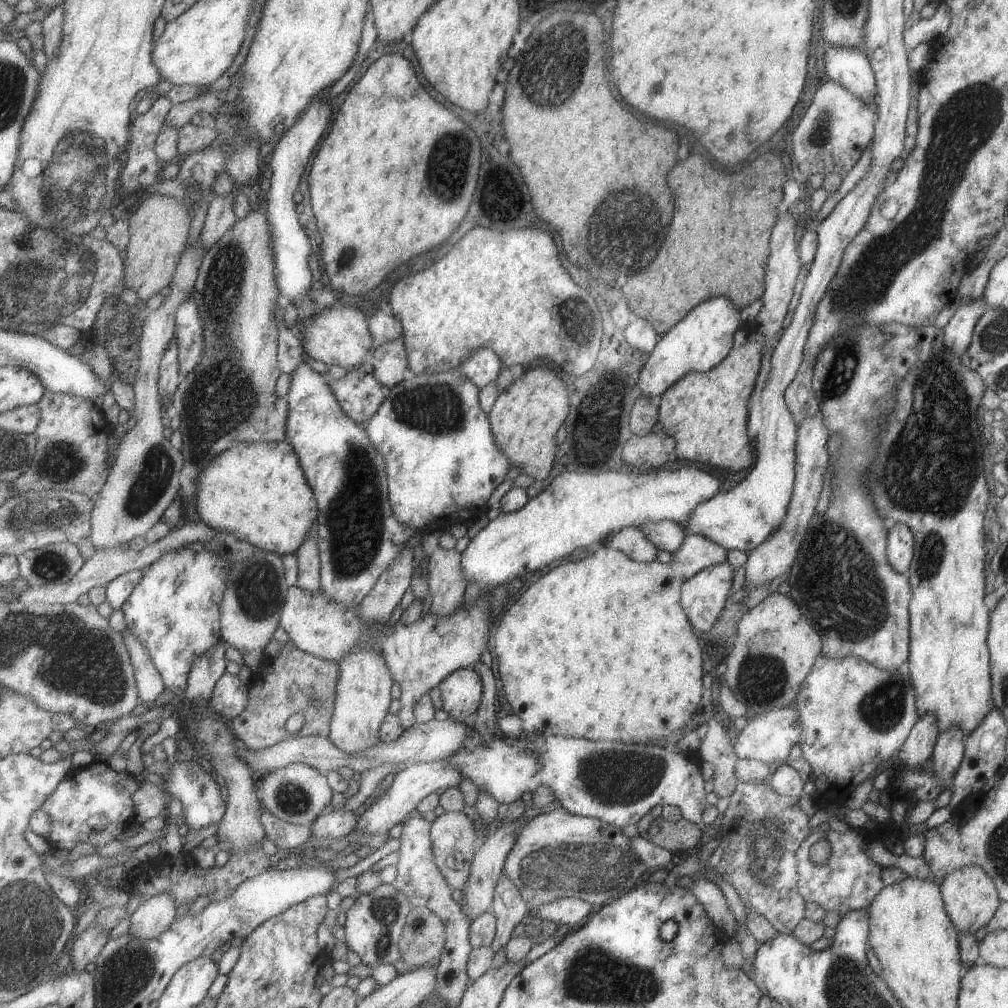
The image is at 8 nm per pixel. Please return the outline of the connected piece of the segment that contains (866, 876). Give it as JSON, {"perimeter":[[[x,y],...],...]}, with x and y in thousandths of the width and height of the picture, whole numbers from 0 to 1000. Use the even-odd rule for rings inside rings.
{"perimeter":[[[807,821],[805,827],[795,835],[788,845],[788,851],[791,857],[791,881],[799,896],[813,897],[817,905],[825,904],[836,911],[844,903],[860,902],[870,885],[876,881],[878,877],[873,868],[876,859],[860,851],[856,841],[857,830],[860,831],[861,826],[855,825],[857,829],[850,826],[832,827],[825,822],[816,825],[813,821]],[[813,833],[820,833],[824,841],[824,849],[818,857],[809,857],[803,851],[803,841]]]}

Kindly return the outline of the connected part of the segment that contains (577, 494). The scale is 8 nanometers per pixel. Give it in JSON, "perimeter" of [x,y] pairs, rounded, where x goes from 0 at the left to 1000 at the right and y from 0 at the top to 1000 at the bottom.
{"perimeter":[[[678,462],[670,466],[657,465],[635,467],[635,469],[621,466],[612,468],[597,468],[590,472],[572,470],[572,468],[559,468],[552,472],[547,480],[532,493],[525,496],[525,500],[513,508],[496,508],[491,515],[474,528],[458,548],[457,562],[463,577],[473,577],[476,586],[488,587],[491,581],[509,577],[511,573],[537,565],[551,556],[557,556],[568,550],[570,546],[587,543],[589,539],[600,537],[606,530],[616,524],[640,522],[642,518],[668,517],[675,522],[682,522],[688,504],[693,498],[703,496],[715,486],[715,479],[719,476],[711,471],[693,466],[689,462]]]}

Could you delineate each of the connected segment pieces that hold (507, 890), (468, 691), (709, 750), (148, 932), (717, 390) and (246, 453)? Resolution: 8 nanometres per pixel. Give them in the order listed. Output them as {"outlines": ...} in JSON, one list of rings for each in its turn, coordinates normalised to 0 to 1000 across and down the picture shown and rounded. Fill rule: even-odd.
{"outlines":[[[[501,863],[492,881],[489,901],[494,911],[494,922],[487,940],[492,945],[496,940],[503,940],[511,921],[526,907],[523,893],[519,891],[517,883],[511,879],[509,872]]],[[[469,662],[455,664],[445,670],[437,682],[439,703],[449,712],[461,714],[476,703],[480,675]]],[[[706,711],[700,716],[701,725],[695,734],[691,746],[695,755],[703,756],[707,762],[707,786],[713,792],[722,792],[730,779],[727,734],[721,724]]],[[[156,887],[144,897],[139,898],[129,909],[128,926],[142,933],[154,933],[161,925],[168,923],[174,915],[174,891],[170,887]]],[[[733,327],[733,331],[735,335],[731,337],[731,343],[727,343],[725,349],[711,363],[696,370],[682,369],[666,385],[662,385],[653,396],[652,419],[657,422],[656,427],[670,437],[671,454],[719,465],[721,470],[743,464],[747,458],[747,446],[743,442],[745,437],[741,435],[741,395],[750,382],[756,355],[755,346],[759,338],[759,334],[749,327],[741,327],[741,329]]],[[[285,438],[235,438],[221,450],[217,450],[199,468],[195,478],[195,506],[198,515],[213,526],[232,530],[237,536],[245,536],[259,547],[273,548],[276,551],[295,548],[307,534],[307,528],[316,515],[313,489],[307,480],[294,444]]]]}

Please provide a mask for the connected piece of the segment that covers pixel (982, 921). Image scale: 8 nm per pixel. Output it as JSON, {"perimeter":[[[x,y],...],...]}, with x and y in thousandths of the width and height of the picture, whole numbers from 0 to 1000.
{"perimeter":[[[955,859],[955,861],[944,863],[936,870],[932,883],[934,883],[938,905],[950,927],[966,929],[973,919],[977,919],[985,911],[993,894],[985,874],[971,859]]]}

